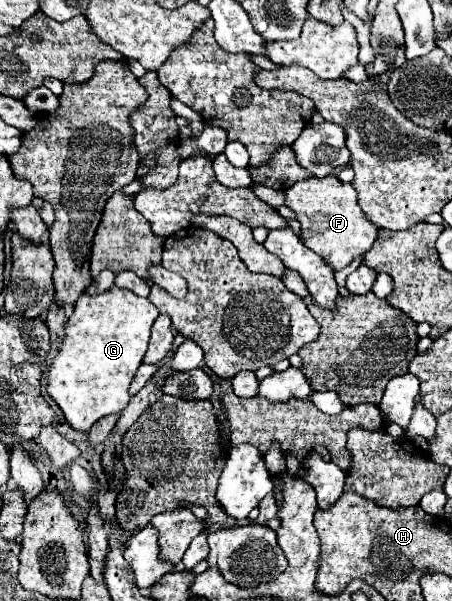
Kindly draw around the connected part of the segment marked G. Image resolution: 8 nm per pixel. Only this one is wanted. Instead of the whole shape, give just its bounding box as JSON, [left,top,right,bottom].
[47,286,159,432]

